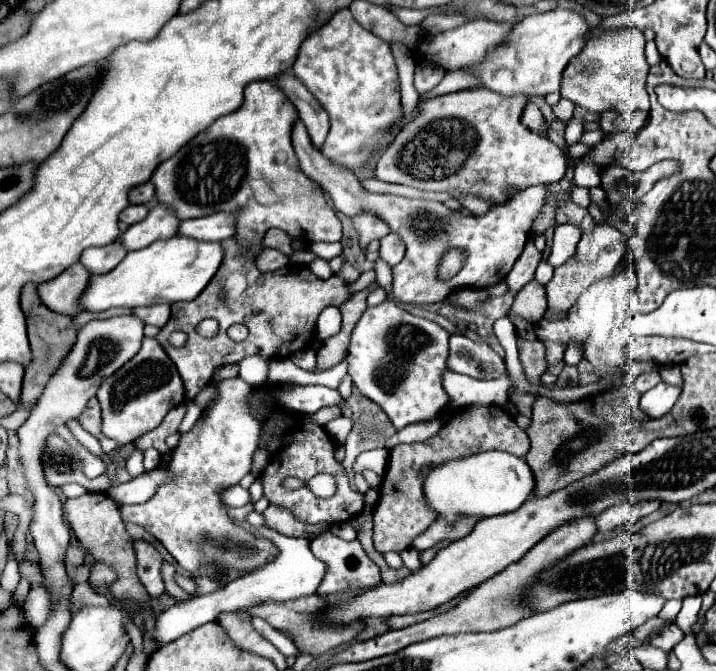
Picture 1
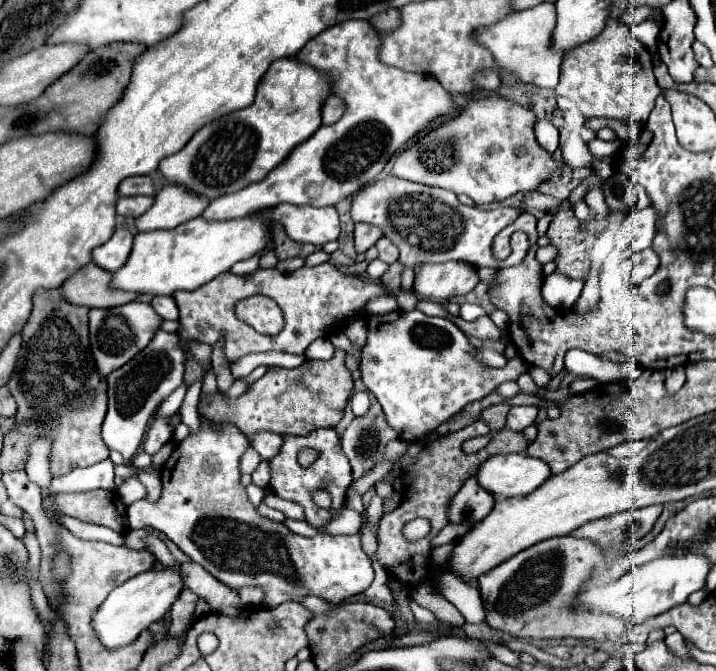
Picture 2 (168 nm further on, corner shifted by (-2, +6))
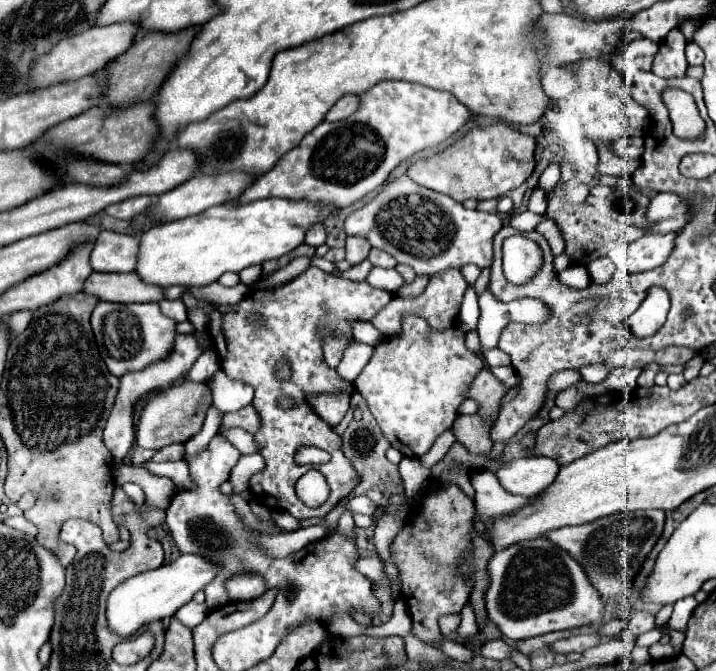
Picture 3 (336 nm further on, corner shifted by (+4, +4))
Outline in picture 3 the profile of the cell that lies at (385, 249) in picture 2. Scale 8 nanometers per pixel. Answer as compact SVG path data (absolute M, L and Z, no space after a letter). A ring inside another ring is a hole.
M376 248L370 250L368 260L370 260L374 266L380 266L380 268L396 268L396 264L398 264L396 260L392 260L392 256L388 256L388 252L376 250Z

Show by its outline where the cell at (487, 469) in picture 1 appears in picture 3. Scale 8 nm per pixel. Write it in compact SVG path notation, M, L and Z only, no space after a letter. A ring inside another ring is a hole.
M528 456L500 464L496 476L508 492L532 496L544 492L556 480L558 470L558 462L548 456Z

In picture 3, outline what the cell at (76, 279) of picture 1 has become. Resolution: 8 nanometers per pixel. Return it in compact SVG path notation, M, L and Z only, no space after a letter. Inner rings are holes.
M94 272L84 286L84 292L100 296L106 302L160 302L164 288L146 284L136 272L132 274L102 274Z

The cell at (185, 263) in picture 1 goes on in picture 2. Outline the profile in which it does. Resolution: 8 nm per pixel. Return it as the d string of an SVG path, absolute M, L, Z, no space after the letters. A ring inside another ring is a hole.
M258 212L226 222L206 222L204 218L194 218L174 230L142 232L134 236L134 246L126 264L112 274L110 288L164 296L172 296L176 290L196 290L218 274L228 272L236 262L260 252L268 238L268 222L264 222Z

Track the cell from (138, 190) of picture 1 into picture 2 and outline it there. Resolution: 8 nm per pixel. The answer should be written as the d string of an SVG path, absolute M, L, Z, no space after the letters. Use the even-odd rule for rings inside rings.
M132 176L132 178L126 178L120 182L118 192L120 192L120 196L138 196L138 194L154 196L154 184L152 184L150 176Z

